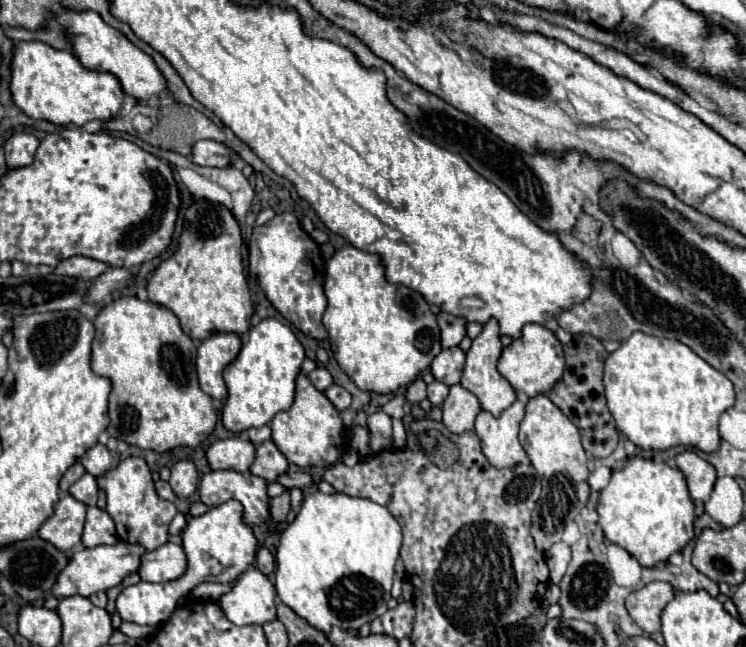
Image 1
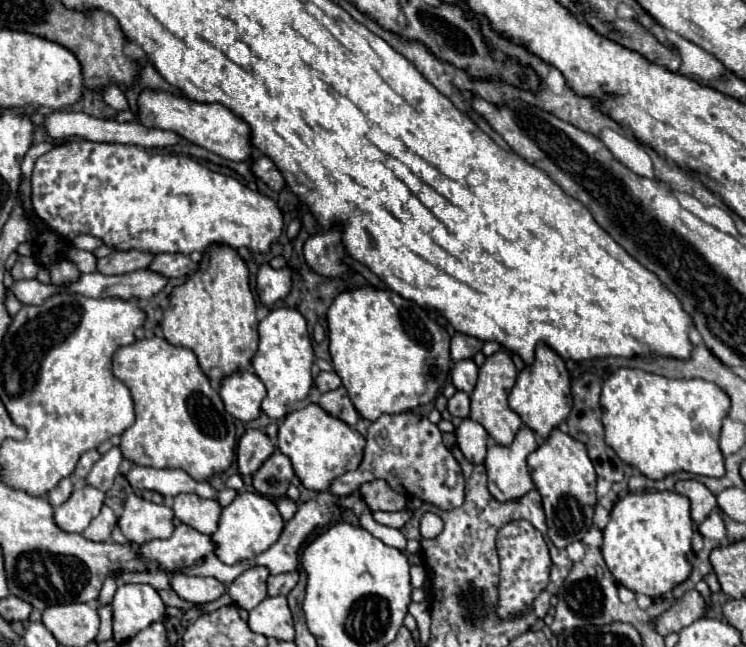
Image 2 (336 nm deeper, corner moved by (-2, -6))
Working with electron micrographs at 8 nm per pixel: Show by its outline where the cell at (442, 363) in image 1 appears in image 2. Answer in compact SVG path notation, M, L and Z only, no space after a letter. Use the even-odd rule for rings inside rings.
M464 359L462 363L454 363L450 377L458 391L472 393L476 387L476 379L478 379L478 367L472 359Z

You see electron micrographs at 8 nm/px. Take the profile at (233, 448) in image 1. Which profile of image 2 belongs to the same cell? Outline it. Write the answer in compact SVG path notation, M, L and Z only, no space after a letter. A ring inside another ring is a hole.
M248 429L242 439L238 441L238 471L242 477L254 475L258 467L274 453L274 445L270 443L268 435L260 429Z

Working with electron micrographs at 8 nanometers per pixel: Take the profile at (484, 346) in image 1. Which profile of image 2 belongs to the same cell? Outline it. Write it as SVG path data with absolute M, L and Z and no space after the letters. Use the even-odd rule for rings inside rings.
M502 349L498 353L494 353L492 357L488 357L486 363L480 367L480 377L478 377L476 389L470 395L470 399L472 399L470 419L480 423L488 431L488 435L494 439L494 443L510 445L514 441L514 435L522 427L522 419L508 407L508 395L516 383L516 377L518 377L518 371L514 367L514 361L512 361L510 353Z

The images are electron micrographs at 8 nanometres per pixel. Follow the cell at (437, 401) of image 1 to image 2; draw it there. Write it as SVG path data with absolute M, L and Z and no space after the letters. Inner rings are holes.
M456 391L454 397L448 401L448 411L454 417L466 419L470 415L470 395L468 393L462 393L462 391Z

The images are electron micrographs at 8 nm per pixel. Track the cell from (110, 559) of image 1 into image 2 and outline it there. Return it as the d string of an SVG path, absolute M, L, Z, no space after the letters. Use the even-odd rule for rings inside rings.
M178 525L170 539L156 539L138 547L138 553L144 559L158 561L160 567L168 573L184 565L192 565L214 551L216 543L212 537L198 533L188 525Z

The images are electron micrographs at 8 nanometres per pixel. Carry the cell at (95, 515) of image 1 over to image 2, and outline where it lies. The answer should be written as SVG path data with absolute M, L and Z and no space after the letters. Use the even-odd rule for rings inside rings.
M104 505L100 515L92 519L92 523L86 527L82 535L90 541L112 541L110 535L112 535L114 525L116 525L116 515L108 505Z

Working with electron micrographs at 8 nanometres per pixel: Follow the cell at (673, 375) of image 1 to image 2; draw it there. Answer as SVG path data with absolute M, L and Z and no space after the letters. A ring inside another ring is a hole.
M622 367L614 371L602 385L602 423L606 431L606 445L616 451L616 455L636 467L644 477L660 481L672 473L688 471L704 477L722 477L724 475L724 457L718 447L718 433L722 427L722 419L728 415L730 399L728 395L714 383L704 379L666 379L660 375L648 375L640 369Z

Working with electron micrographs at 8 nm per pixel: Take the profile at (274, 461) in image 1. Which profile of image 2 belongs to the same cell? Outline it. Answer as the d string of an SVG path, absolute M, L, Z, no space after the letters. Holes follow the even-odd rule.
M276 451L254 473L252 485L260 495L264 495L268 499L278 499L278 497L286 495L292 477L294 477L294 469L292 469L290 459L286 455L282 455L280 451Z

